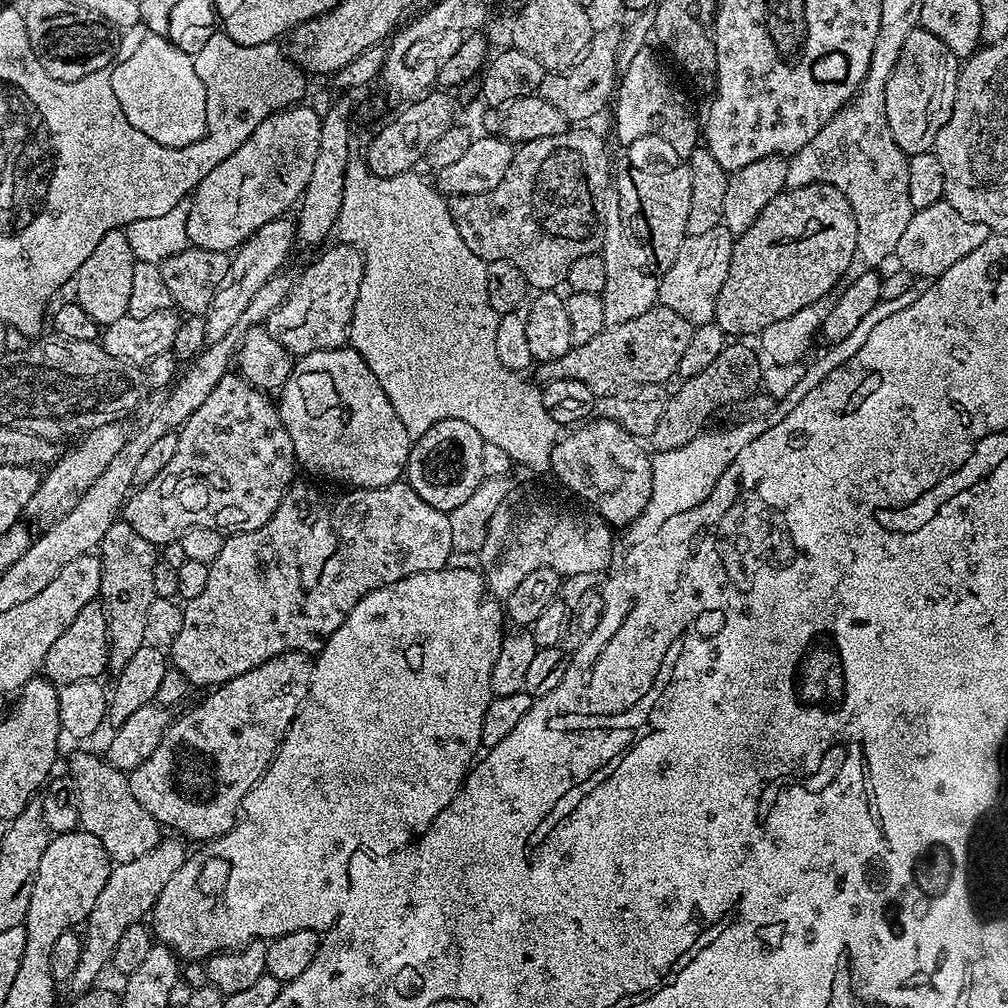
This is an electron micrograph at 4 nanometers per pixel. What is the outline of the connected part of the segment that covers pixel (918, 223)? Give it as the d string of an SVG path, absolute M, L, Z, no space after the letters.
M942 199L934 202L934 206L913 211L910 222L906 222L906 231L902 233L902 238L898 238L894 256L895 259L900 259L899 267L914 278L935 278L950 270L954 262L962 262L962 258L970 254L970 250L978 250L978 246L986 242L989 234L989 228L978 222L970 222L970 218L962 218L962 214L954 210L954 206Z

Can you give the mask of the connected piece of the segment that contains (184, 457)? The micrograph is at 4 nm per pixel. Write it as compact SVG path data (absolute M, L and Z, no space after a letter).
M229 374L214 386L214 394L190 415L179 429L178 454L174 462L150 482L139 485L125 500L123 523L129 524L146 542L163 546L179 540L190 526L210 526L221 530L249 532L258 530L278 510L282 498L297 479L298 461L294 442L280 417L271 395L255 388L239 374Z

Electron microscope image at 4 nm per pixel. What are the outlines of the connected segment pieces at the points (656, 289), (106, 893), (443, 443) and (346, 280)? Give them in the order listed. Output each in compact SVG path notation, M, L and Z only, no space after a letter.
M609 215L606 222L602 255L606 262L606 290L603 292L606 325L630 322L638 314L657 307L660 299L660 276L648 258L648 252L619 215Z
M165 835L150 854L142 854L142 858L134 858L134 862L116 864L113 867L110 878L106 878L106 886L102 886L102 894L98 894L98 902L94 902L94 910L90 910L86 921L88 933L85 931L82 936L82 958L78 958L78 966L70 981L73 993L86 992L99 981L96 979L103 974L104 967L109 967L114 946L126 926L143 921L151 913L158 902L158 894L162 894L162 886L166 886L166 882L174 878L174 870L178 870L190 855L183 843L185 841L179 835Z
M443 420L422 434L412 445L406 469L407 483L436 510L450 513L470 498L486 479L482 466L485 440L470 422Z
M343 242L337 245L337 248L325 247L319 253L321 256L301 274L300 280L298 276L282 306L268 315L266 327L269 334L282 342L293 357L299 358L327 348L342 348L349 343L348 328L352 325L352 311L355 310L358 290L362 286L364 257L359 248Z

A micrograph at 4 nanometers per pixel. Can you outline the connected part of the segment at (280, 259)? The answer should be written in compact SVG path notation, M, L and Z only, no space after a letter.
M288 214L274 218L235 249L231 257L232 268L228 272L228 278L218 290L218 294L214 294L214 302L210 302L208 311L203 315L208 344L218 342L218 338L226 338L226 334L230 334L234 326L238 326L238 318L246 314L246 306L250 306L254 294L258 294L259 288L266 286L266 282L270 282L270 278L283 269L280 267L287 262L292 248L297 247L296 223L297 221Z

